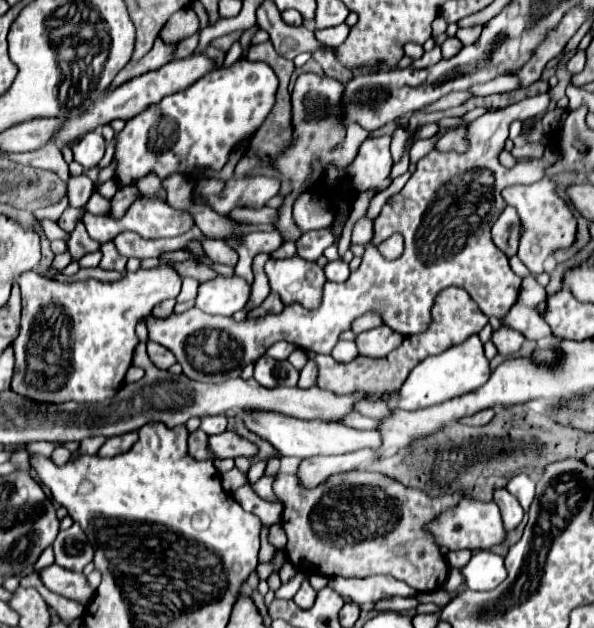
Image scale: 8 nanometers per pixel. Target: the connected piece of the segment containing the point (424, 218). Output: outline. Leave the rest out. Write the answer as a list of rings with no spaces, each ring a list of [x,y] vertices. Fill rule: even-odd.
[[[540,94],[534,98],[526,98],[522,102],[516,102],[512,106],[506,106],[498,112],[486,112],[468,124],[468,128],[466,128],[468,150],[466,152],[460,154],[454,150],[450,150],[450,152],[432,150],[430,154],[420,158],[416,164],[416,172],[410,176],[406,186],[398,194],[388,198],[380,216],[372,222],[374,236],[364,246],[364,256],[362,256],[360,268],[356,272],[352,272],[350,278],[342,284],[326,282],[324,300],[318,310],[304,310],[298,304],[290,304],[290,306],[284,306],[284,310],[278,314],[266,314],[266,316],[244,320],[244,322],[236,322],[226,316],[210,316],[198,308],[190,308],[184,314],[172,312],[168,318],[156,318],[150,314],[144,318],[146,328],[148,328],[148,338],[152,342],[166,346],[176,356],[176,360],[182,364],[184,374],[190,380],[220,384],[220,382],[238,378],[246,364],[258,360],[278,340],[286,340],[290,344],[296,344],[298,348],[304,348],[314,354],[330,354],[338,342],[340,332],[350,330],[352,320],[360,318],[368,310],[384,310],[384,324],[388,324],[392,330],[396,330],[400,334],[410,336],[410,334],[424,332],[430,326],[430,306],[434,304],[434,298],[438,296],[440,290],[444,290],[448,286],[464,288],[488,318],[490,316],[502,318],[516,304],[518,290],[520,290],[520,276],[516,276],[512,272],[506,254],[502,250],[498,250],[490,238],[490,228],[492,228],[494,220],[506,208],[502,190],[506,186],[534,184],[534,182],[542,180],[546,176],[546,168],[558,160],[558,150],[555,146],[547,146],[542,158],[531,158],[529,161],[518,163],[512,169],[500,166],[498,156],[504,148],[504,140],[508,138],[508,124],[514,120],[526,120],[526,118],[546,112],[548,102],[550,102],[548,94]],[[394,232],[400,232],[404,236],[404,254],[398,260],[386,260],[378,252],[378,244],[382,240],[386,240],[388,236],[392,236]],[[402,320],[404,320],[404,328],[394,328]]]

